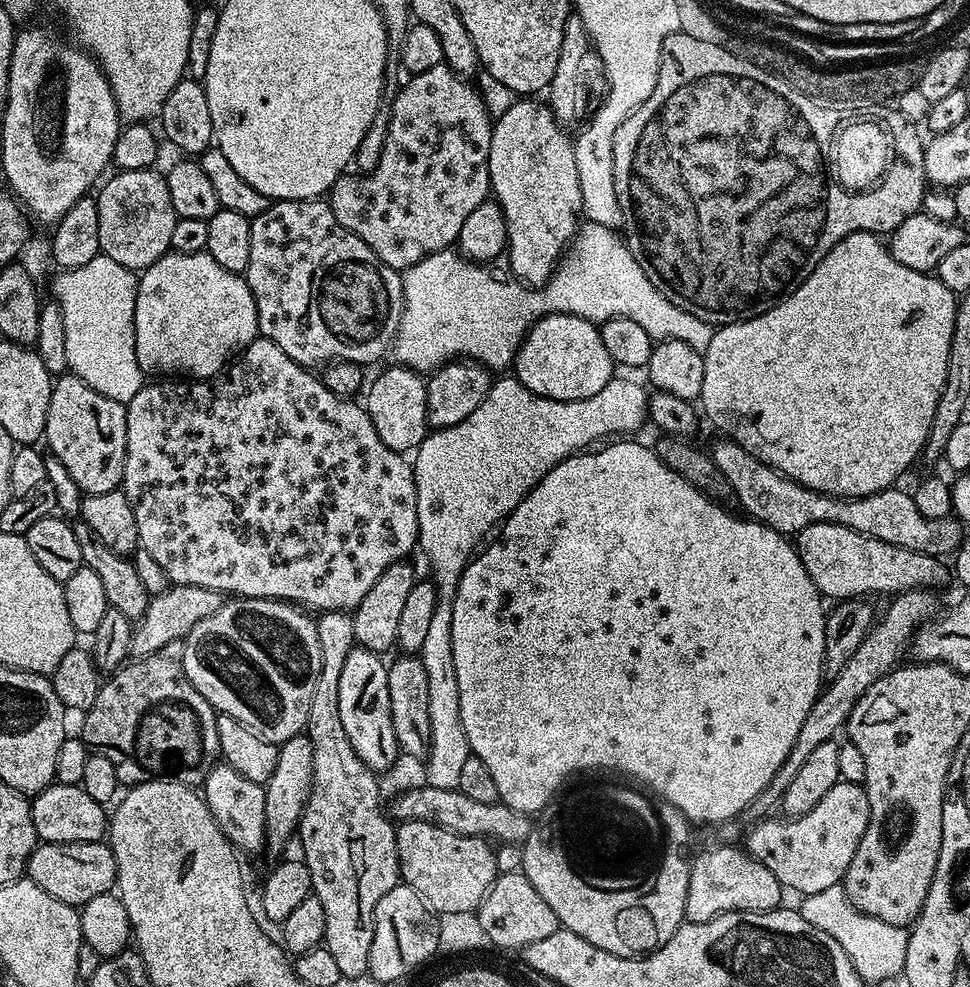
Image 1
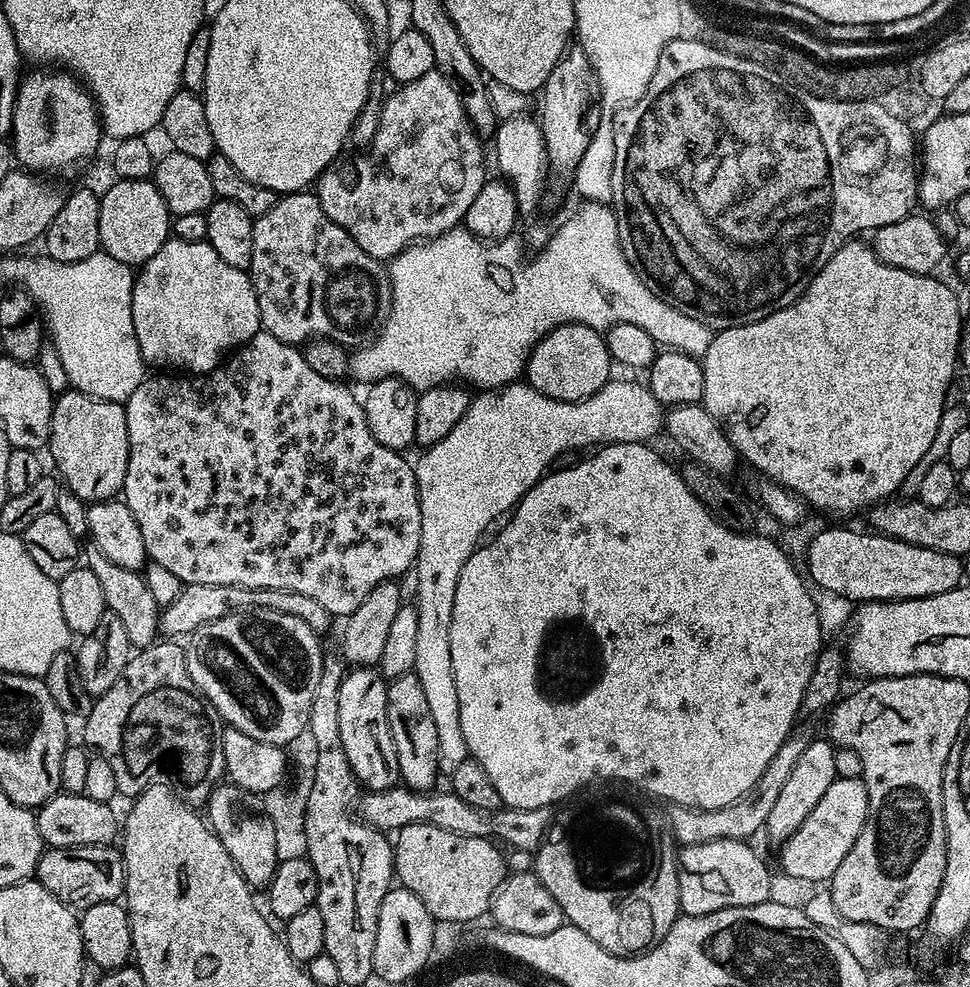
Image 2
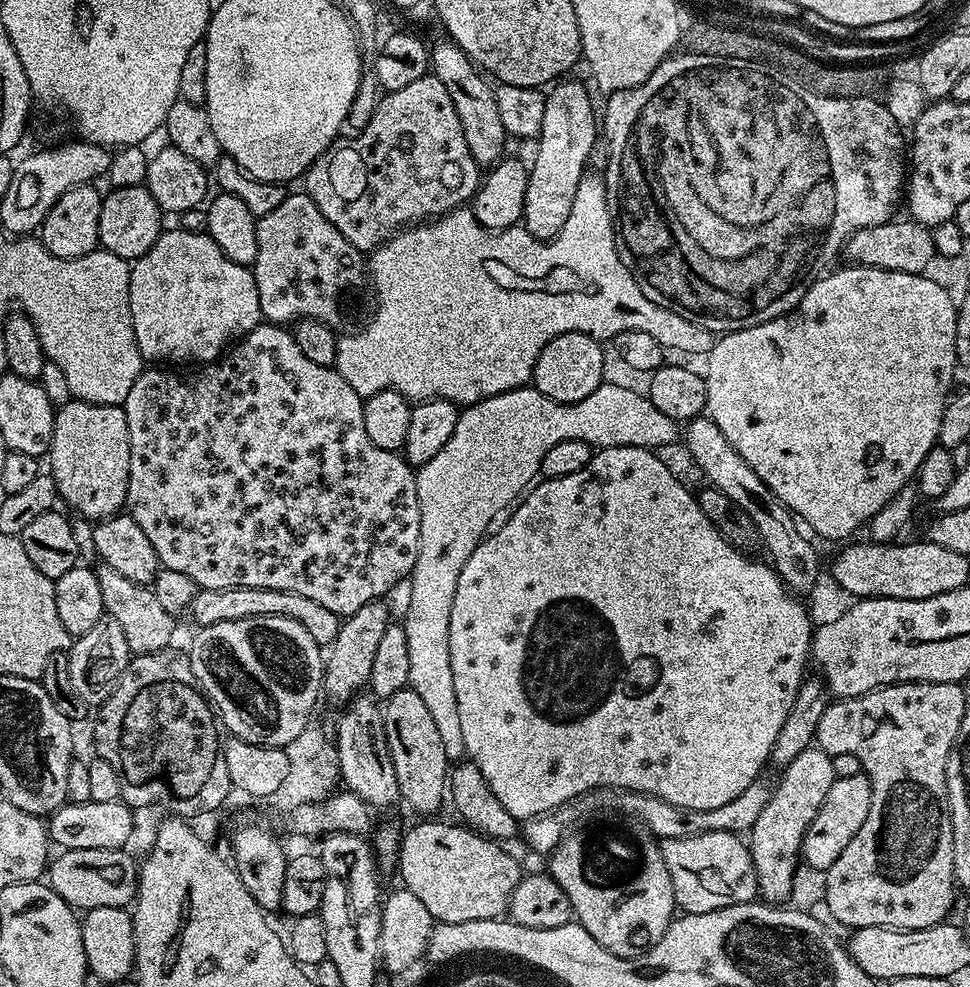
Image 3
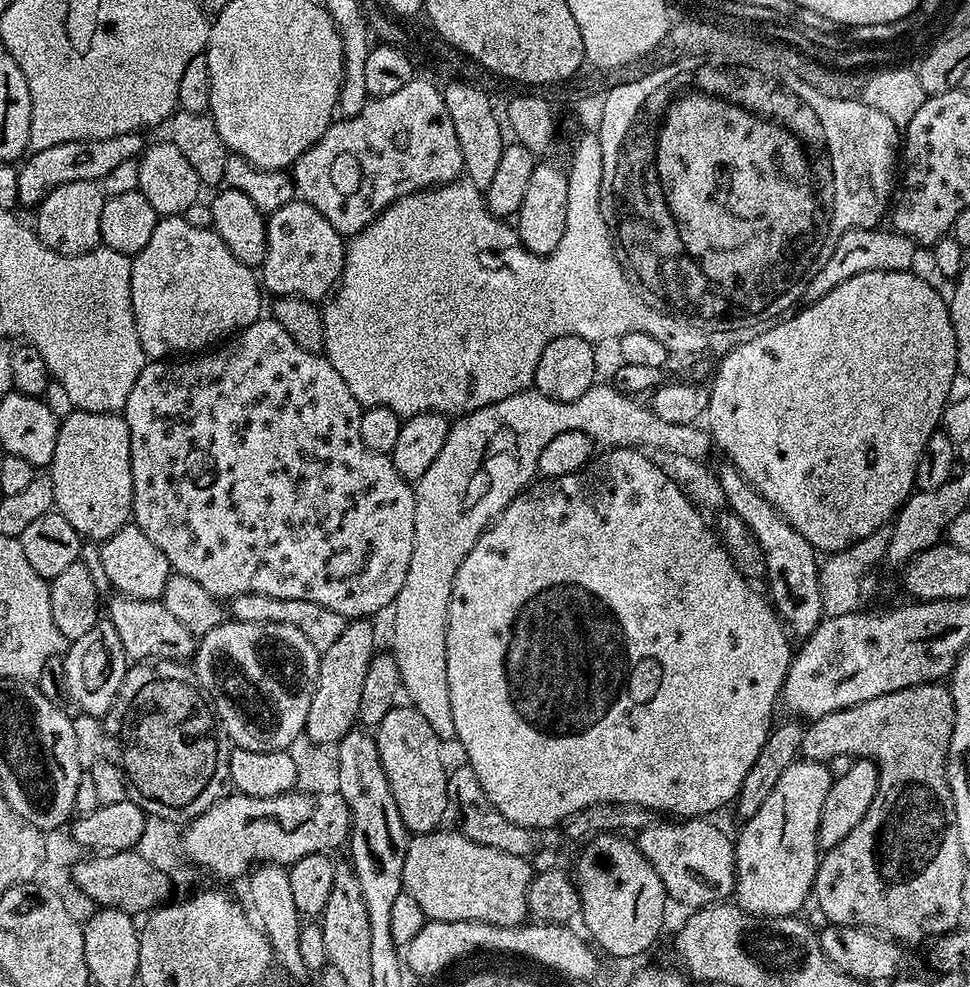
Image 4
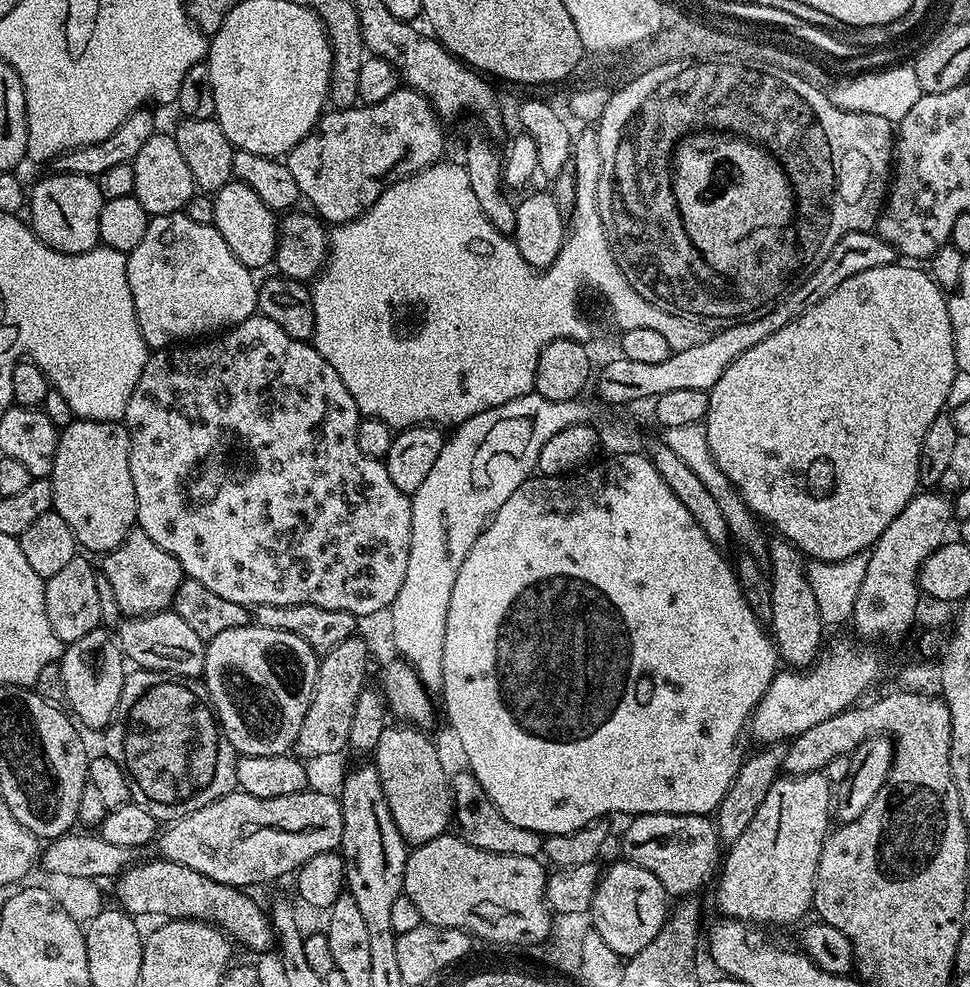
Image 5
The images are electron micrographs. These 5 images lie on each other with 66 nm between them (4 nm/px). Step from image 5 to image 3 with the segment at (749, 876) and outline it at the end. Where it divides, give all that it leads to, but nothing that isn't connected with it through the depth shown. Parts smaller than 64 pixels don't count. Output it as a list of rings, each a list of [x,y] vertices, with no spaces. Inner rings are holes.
[[[815,746],[802,750],[802,754],[795,756],[779,776],[780,781],[775,781],[770,802],[766,802],[766,810],[758,814],[758,822],[754,822],[750,833],[756,887],[759,895],[768,902],[787,901],[784,899],[791,894],[792,883],[796,880],[796,860],[798,864],[802,856],[804,835],[836,780],[832,757]]]

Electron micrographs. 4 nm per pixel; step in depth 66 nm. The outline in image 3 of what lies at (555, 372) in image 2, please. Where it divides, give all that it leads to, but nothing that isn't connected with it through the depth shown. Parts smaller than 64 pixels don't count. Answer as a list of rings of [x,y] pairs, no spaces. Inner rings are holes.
[[[581,332],[558,334],[536,359],[536,368],[532,372],[532,384],[551,400],[557,400],[563,404],[578,402],[594,394],[594,390],[598,390],[598,386],[605,383],[604,348],[605,345],[601,341]]]

